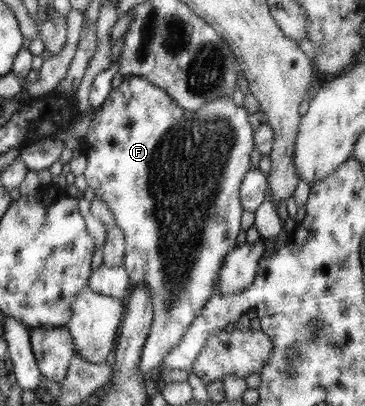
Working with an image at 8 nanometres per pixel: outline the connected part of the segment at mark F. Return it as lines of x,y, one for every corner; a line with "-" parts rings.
128,75
122,83
113,89
104,101
94,112
91,118
87,135
83,138
82,151
87,157
87,166
82,174
88,188
95,191
95,197
105,200
111,208
113,215
117,218
117,227
124,232
127,240
127,252
124,254
123,266
127,270
130,282
135,285
145,285
152,293
152,301
155,303
155,316
151,327
148,341
145,342
143,354
141,356
141,374
147,374
149,370
163,366
164,358
184,340
185,334
191,328
195,318
199,316
200,310
204,308
208,300
215,294
217,282
219,282
220,272
228,255
237,249
235,238
241,232
241,214
244,206
240,200
240,188
245,176
250,172
251,152
253,152
253,122
245,107
236,106
231,96
222,96
213,102
204,104
199,110
185,110
176,104
176,101
154,83
140,76

